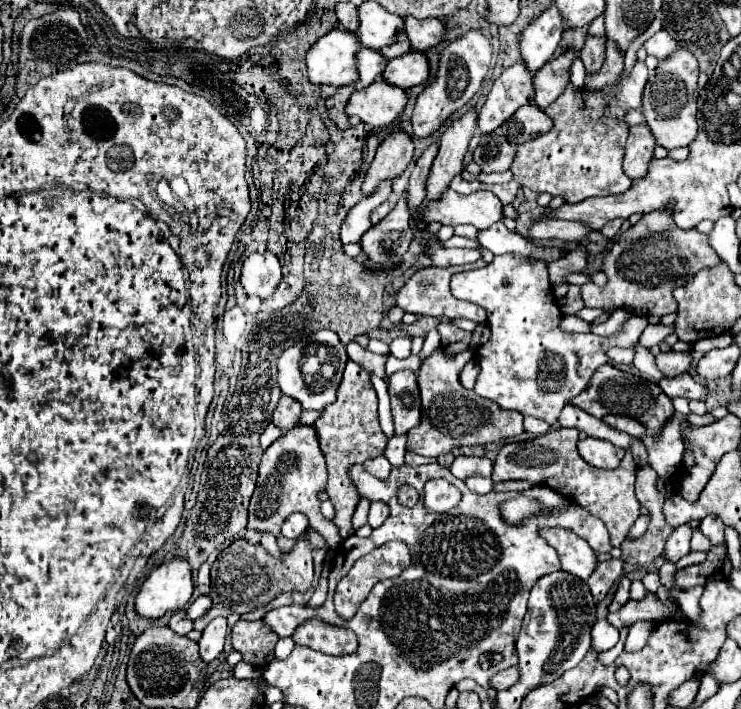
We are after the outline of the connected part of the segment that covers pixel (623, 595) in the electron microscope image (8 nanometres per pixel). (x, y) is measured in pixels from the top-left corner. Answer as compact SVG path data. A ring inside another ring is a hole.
M621 577L619 589L617 589L617 593L615 593L615 597L613 597L611 605L609 605L609 611L617 611L623 603L629 601L629 585L631 585L631 581L627 577Z

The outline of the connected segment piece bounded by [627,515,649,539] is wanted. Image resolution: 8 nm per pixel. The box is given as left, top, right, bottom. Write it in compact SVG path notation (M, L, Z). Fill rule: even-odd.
M641 515L641 517L635 521L635 525L629 529L627 539L637 539L637 537L641 537L641 535L647 531L647 521L649 521L649 517Z

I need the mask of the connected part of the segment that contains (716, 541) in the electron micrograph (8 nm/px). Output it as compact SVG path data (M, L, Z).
M705 517L703 521L701 521L701 533L703 535L707 535L709 537L709 541L713 543L713 545L725 545L725 535L723 535L723 529L725 529L725 525L721 523L721 519L719 517Z

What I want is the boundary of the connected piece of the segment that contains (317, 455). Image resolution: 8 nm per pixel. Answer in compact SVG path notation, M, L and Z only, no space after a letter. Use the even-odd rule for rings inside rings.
M293 427L277 441L269 445L269 449L261 457L259 465L259 479L255 493L249 505L249 529L257 531L271 531L275 537L281 531L281 523L295 511L305 513L311 523L317 525L317 531L323 531L327 545L337 549L341 545L341 535L337 527L321 515L321 501L317 493L323 491L327 485L327 467L325 459L319 449L319 441L313 427Z

